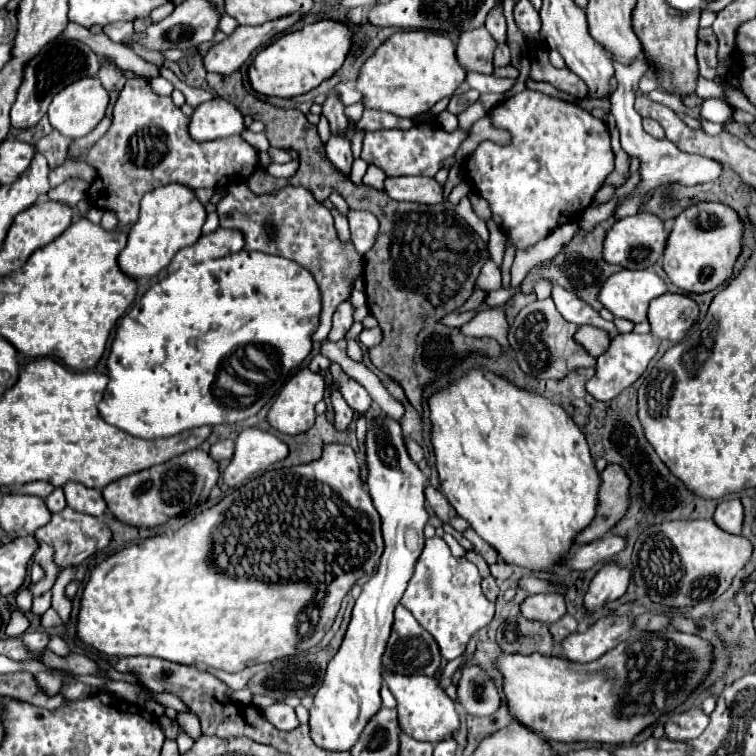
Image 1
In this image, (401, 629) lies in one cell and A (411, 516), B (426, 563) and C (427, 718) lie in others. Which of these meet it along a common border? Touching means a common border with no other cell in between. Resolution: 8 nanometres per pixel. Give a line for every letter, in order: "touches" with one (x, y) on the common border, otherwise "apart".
A: touches (388, 637)
B: touches (423, 627)
C: touches (411, 674)

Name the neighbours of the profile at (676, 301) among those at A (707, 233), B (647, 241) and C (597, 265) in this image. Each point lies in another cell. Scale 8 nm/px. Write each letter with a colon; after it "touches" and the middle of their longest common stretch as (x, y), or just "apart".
A: touches (680, 291)
B: apart
C: apart

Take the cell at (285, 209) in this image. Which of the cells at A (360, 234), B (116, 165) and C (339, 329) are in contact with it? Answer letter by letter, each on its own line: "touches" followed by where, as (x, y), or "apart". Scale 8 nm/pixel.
A: touches (355, 249)
B: touches (236, 183)
C: touches (332, 317)

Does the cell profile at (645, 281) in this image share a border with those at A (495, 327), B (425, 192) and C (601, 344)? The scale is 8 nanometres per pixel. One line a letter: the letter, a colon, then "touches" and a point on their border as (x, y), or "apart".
A: apart
B: apart
C: apart

